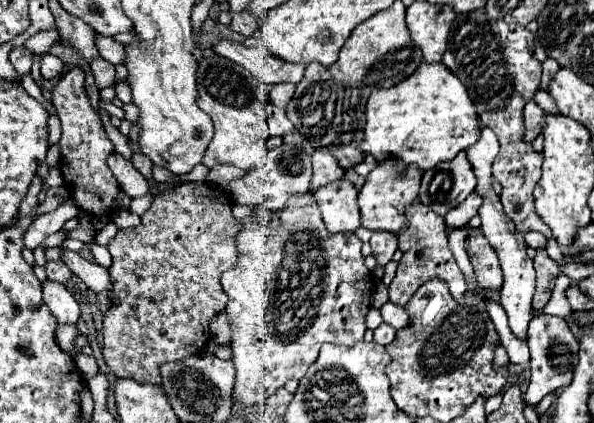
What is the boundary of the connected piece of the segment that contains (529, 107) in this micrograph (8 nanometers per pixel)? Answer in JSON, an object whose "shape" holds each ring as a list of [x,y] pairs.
{"shape":[[[532,101],[526,103],[524,107],[524,125],[526,125],[526,137],[524,141],[526,143],[532,143],[540,133],[542,133],[542,119],[544,119],[544,111]]]}

